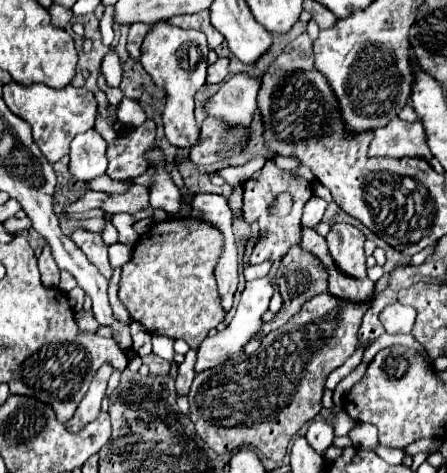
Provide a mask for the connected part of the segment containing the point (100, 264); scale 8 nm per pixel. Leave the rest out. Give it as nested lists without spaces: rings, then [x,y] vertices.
[[[78,226],[72,232],[72,240],[88,256],[88,260],[100,270],[102,276],[106,276],[106,278],[112,276],[112,268],[108,264],[108,252],[106,252],[104,242],[100,240],[100,234],[90,232],[90,230],[84,230],[82,226]]]

